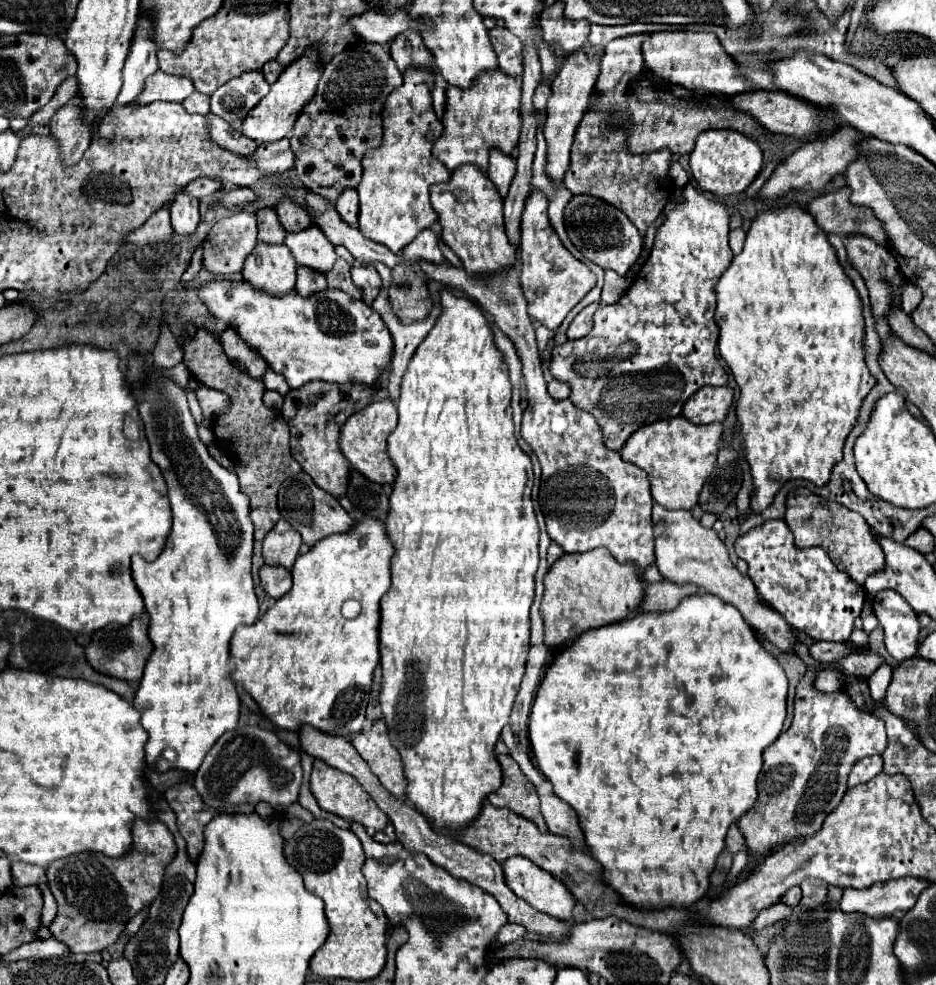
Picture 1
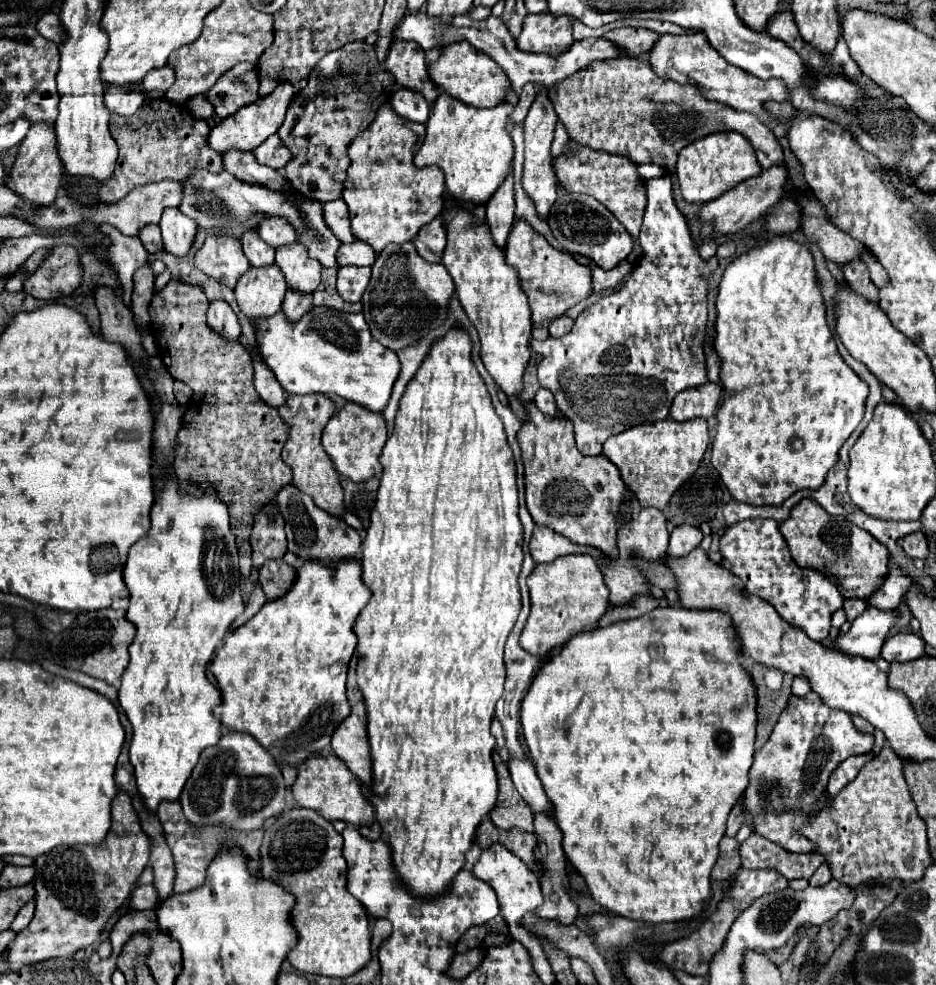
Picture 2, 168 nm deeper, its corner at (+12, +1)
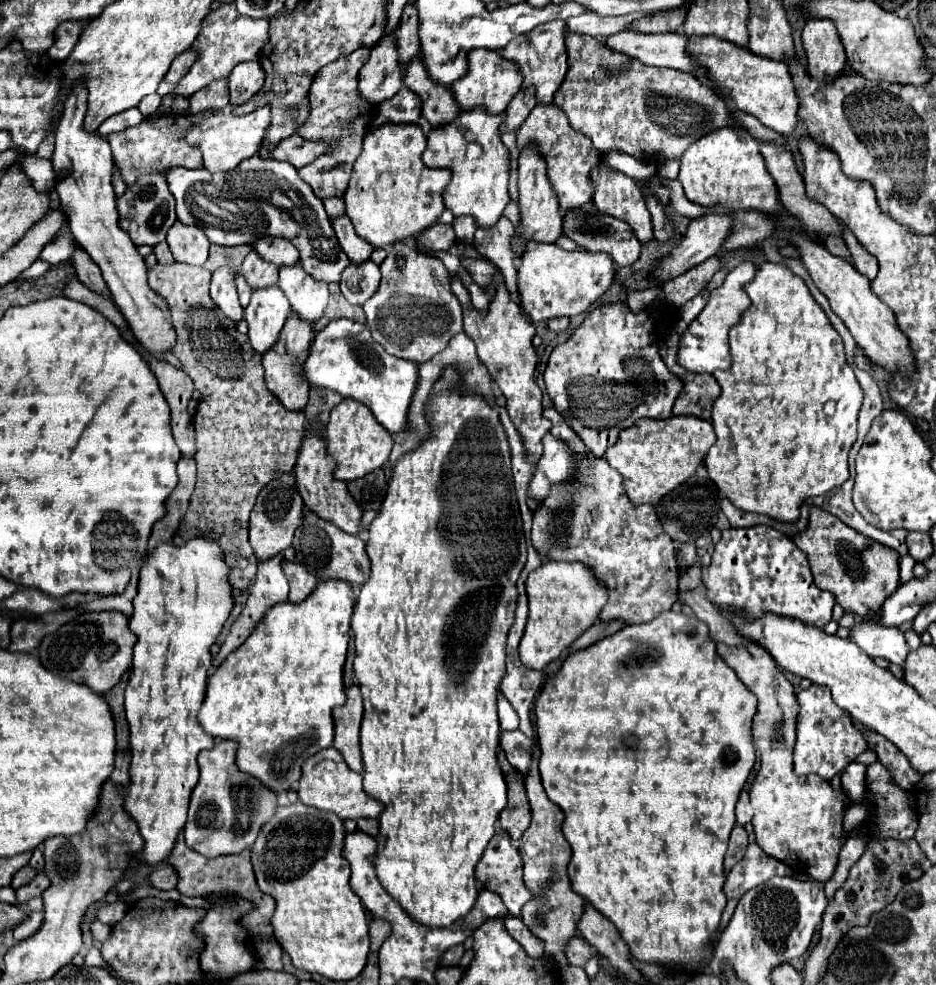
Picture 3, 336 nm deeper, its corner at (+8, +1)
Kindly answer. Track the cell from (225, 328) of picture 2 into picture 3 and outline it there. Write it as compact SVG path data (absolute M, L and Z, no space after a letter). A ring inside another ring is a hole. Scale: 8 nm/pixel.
M220 267L212 273L210 297L228 319L232 319L234 323L242 321L244 309L240 307L238 295L236 295L236 285L234 285L234 273L230 267Z

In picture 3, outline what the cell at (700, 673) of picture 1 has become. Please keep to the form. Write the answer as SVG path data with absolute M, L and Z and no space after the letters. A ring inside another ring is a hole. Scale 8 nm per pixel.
M662 613L644 625L626 625L618 633L600 639L592 647L580 649L566 657L560 671L546 677L540 697L534 703L536 715L536 735L540 743L540 775L546 795L564 811L564 837L572 847L572 859L568 865L568 875L572 889L588 899L606 919L610 919L624 941L630 945L632 957L652 963L662 963L670 967L700 969L712 955L712 937L718 929L720 915L726 907L726 897L722 893L724 885L724 853L728 845L730 831L734 829L734 807L738 795L744 789L756 761L752 747L752 717L756 715L756 697L746 689L746 685L736 677L736 673L716 655L716 643L708 635L708 625L696 617L684 613Z

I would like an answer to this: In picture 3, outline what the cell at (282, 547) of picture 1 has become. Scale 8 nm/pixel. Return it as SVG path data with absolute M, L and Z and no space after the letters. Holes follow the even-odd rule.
M282 475L260 491L256 505L250 513L250 545L258 561L272 559L274 555L286 551L292 545L292 537L294 537L296 527L302 521L302 515L304 515L304 505L296 489L294 475Z

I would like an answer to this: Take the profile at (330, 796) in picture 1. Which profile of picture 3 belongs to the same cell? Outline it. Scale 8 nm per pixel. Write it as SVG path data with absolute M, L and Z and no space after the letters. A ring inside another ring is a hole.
M334 747L318 751L316 755L312 755L302 765L298 795L300 795L300 801L304 805L310 805L310 807L316 807L316 809L322 809L322 811L330 811L344 821L346 819L358 821L358 819L364 819L364 817L370 819L370 817L378 817L382 813L382 803L364 793L362 775L352 771Z

